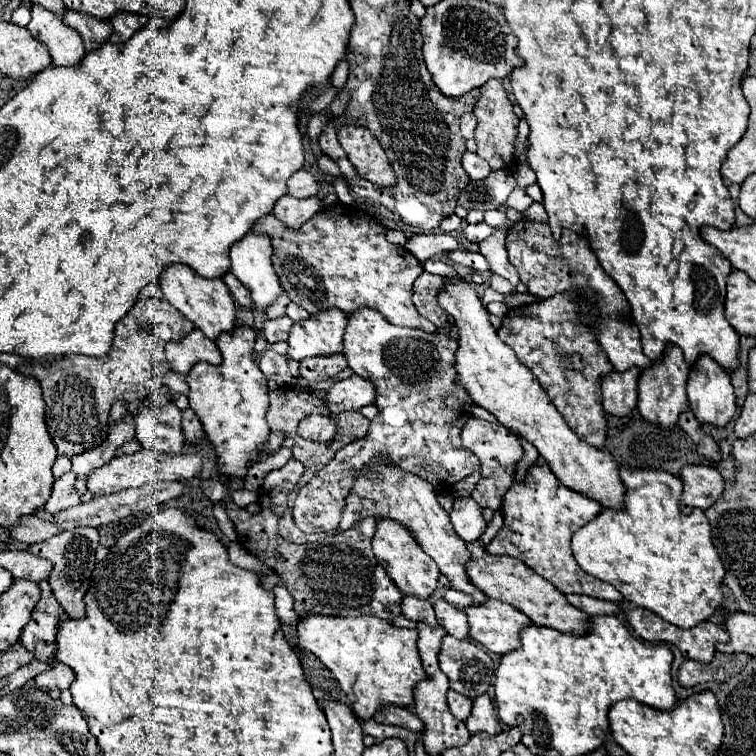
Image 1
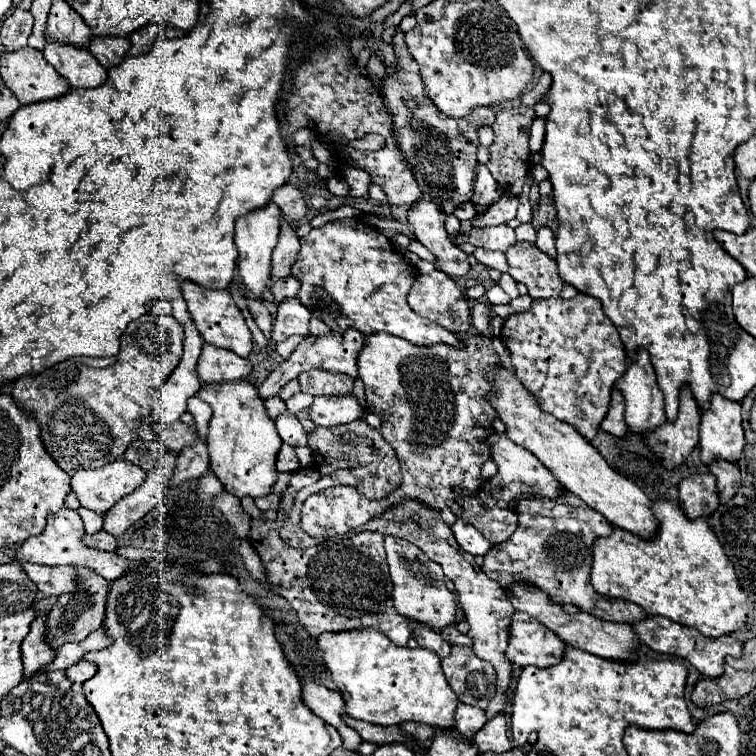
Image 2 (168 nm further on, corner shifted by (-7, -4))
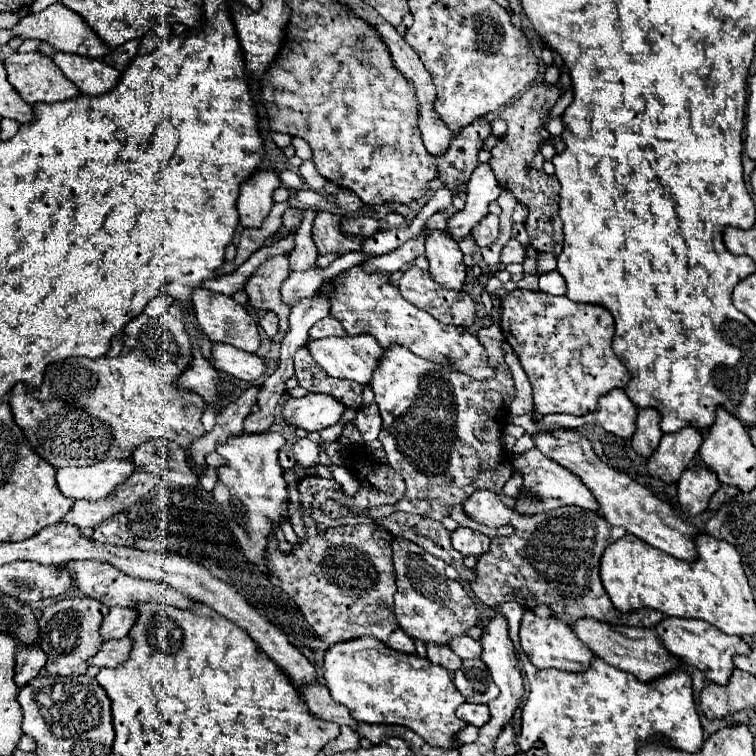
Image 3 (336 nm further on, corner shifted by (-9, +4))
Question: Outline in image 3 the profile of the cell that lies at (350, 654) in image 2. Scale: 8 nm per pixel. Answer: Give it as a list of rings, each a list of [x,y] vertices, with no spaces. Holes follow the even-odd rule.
[[[363,636],[331,646],[325,652],[323,670],[333,700],[345,704],[355,720],[367,724],[401,724],[433,746],[457,746],[455,732],[465,728],[465,724],[455,716],[455,710],[465,700],[455,688],[451,674],[431,664],[427,656],[395,652],[385,648],[381,640]]]

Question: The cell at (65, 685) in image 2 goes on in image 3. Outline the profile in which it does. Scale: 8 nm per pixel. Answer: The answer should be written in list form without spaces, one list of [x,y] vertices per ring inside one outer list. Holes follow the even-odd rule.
[[[85,596],[61,598],[55,602],[55,606],[45,608],[45,612],[39,618],[39,644],[47,652],[45,668],[51,676],[79,676],[87,672],[87,660],[95,656],[95,652],[103,644],[99,636],[99,626],[107,612],[107,606]]]

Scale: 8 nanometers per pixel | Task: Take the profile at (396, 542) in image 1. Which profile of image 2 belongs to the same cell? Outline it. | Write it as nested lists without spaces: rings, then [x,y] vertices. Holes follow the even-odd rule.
[[[387,536],[385,538],[385,550],[387,550],[387,564],[389,574],[393,580],[393,606],[401,616],[407,616],[409,620],[415,620],[419,624],[429,626],[435,632],[441,632],[447,626],[455,624],[455,612],[457,602],[453,592],[445,586],[445,576],[439,564],[429,560],[417,546],[409,544],[407,540],[397,540]]]

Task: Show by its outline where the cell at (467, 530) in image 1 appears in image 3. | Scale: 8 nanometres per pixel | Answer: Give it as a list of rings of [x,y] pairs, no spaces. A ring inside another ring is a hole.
[[[459,526],[453,534],[451,534],[451,542],[453,542],[453,548],[457,548],[463,556],[481,556],[489,550],[489,538],[485,534],[479,534],[471,528],[463,528]]]

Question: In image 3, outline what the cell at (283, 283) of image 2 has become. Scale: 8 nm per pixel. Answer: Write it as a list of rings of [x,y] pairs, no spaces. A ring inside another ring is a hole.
[[[307,210],[305,220],[301,222],[301,226],[295,232],[295,248],[289,252],[289,270],[291,272],[309,270],[315,266],[315,260],[319,256],[315,242],[311,240],[311,226],[313,226],[315,214],[317,214],[315,210]]]

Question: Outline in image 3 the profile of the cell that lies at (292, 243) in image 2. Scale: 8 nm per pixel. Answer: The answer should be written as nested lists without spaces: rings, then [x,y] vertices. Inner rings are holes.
[[[279,254],[265,260],[245,282],[245,292],[255,310],[273,310],[279,316],[279,328],[287,330],[289,306],[283,304],[279,286],[289,276],[289,256]]]

